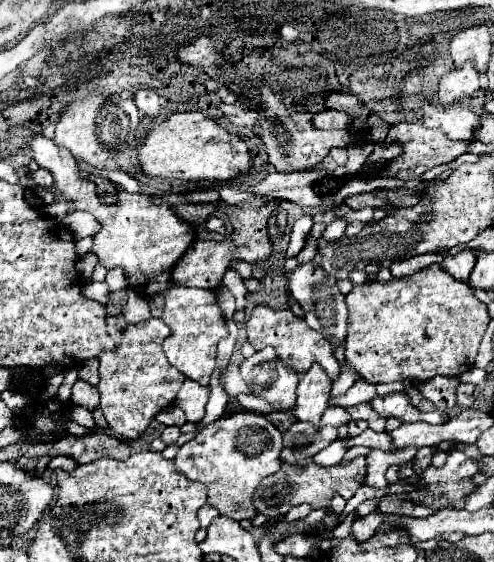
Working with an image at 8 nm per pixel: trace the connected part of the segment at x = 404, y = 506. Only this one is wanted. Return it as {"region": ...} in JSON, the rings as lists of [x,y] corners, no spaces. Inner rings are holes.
{"region":[[[381,498],[377,500],[377,510],[383,514],[403,514],[403,516],[429,516],[435,510],[429,510],[427,506],[413,506],[413,502],[409,502],[407,498]]]}

